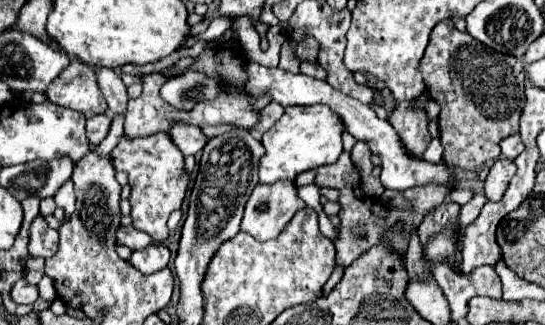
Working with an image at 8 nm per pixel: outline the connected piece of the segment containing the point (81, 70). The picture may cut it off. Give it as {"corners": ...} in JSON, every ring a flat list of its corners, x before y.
{"corners":[[72,58,70,68,58,76,56,84,46,90,50,102,82,114,104,114,106,100,92,78,92,68,78,58]]}

